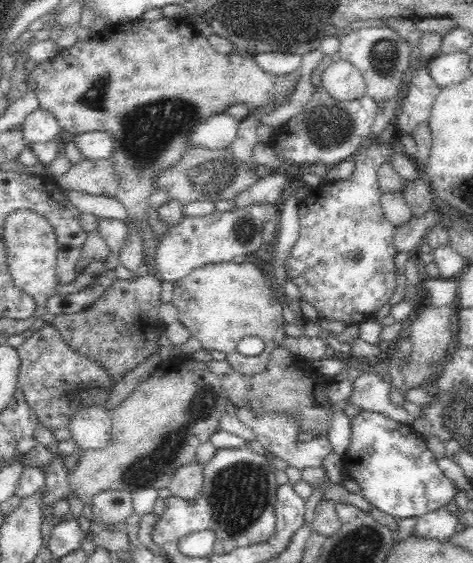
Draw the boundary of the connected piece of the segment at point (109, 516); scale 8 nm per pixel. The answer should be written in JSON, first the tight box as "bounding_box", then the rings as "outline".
{"bounding_box":[90,490,134,526],"outline":[[[104,490],[92,498],[90,509],[98,523],[118,526],[134,513],[131,493],[122,490]]]}

